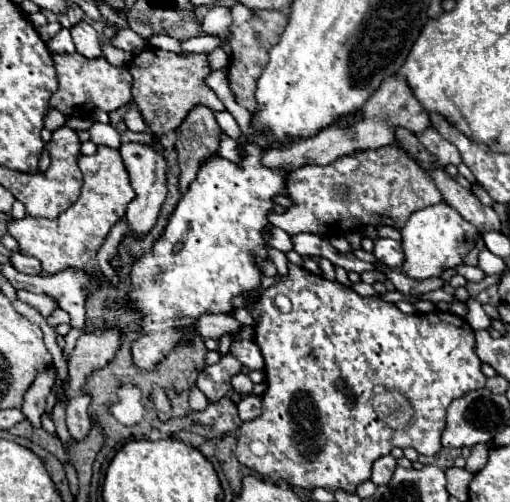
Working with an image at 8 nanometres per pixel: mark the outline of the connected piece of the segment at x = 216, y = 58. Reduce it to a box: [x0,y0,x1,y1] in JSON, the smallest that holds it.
[208,46,228,70]

